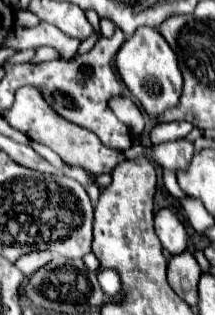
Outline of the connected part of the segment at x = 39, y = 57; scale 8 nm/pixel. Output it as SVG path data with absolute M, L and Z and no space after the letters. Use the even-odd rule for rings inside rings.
M41 47L37 50L34 59L32 59L32 63L40 63L43 61L51 61L55 59L59 59L59 53L51 48L51 47Z

